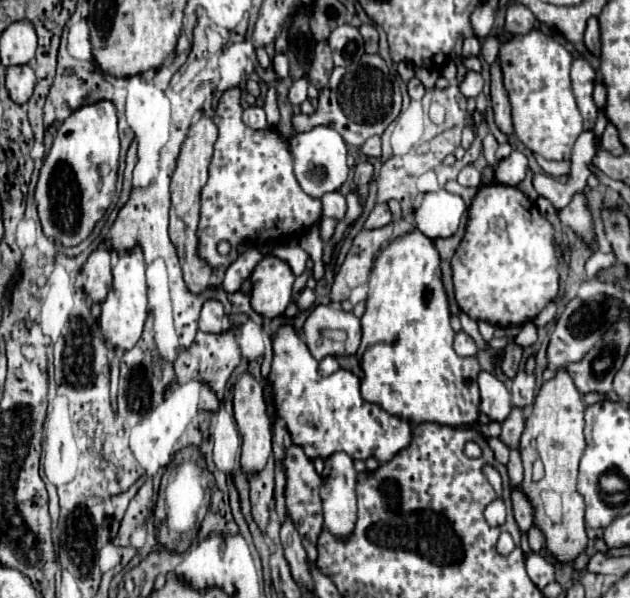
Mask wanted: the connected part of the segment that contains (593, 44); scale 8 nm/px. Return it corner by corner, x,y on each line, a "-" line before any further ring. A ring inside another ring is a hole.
591,17
591,19
587,21
585,47
587,47
595,57
599,57
599,53
601,53
601,41
599,41
599,23
597,23
597,17

